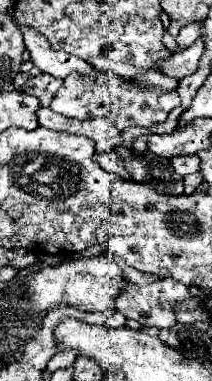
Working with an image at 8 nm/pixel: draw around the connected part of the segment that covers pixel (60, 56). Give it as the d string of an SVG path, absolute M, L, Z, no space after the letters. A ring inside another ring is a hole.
M16 23L24 35L24 45L30 53L30 59L34 63L34 67L38 67L42 73L54 75L58 79L64 79L66 75L78 71L82 75L90 75L96 77L98 71L94 67L88 67L88 63L80 57L68 55L64 51L54 51L48 45L48 39L44 39L44 35L40 35L38 31L32 31L30 27L24 27L20 23Z

